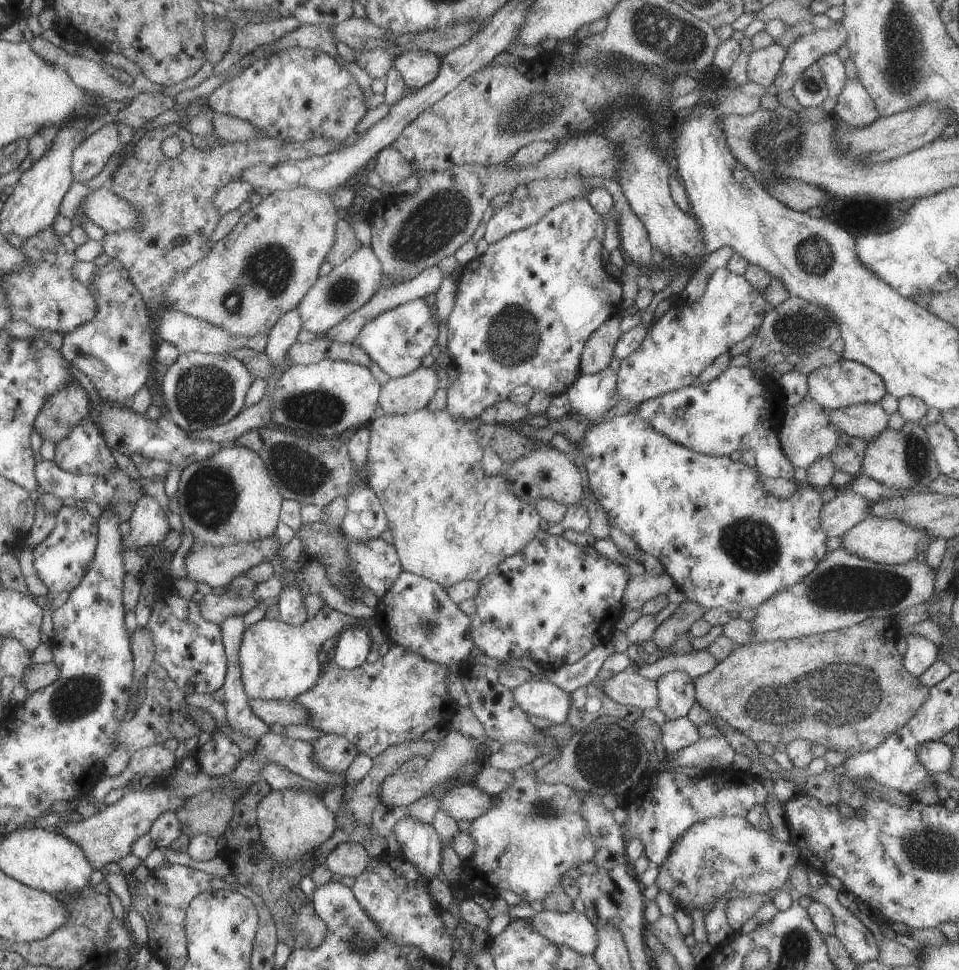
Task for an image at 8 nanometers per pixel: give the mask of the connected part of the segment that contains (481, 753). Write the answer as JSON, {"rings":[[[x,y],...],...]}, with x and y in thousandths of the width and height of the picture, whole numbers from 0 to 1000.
{"rings":[[[466,752],[466,757],[459,763],[460,767],[449,775],[447,784],[444,784],[443,792],[436,795],[412,796],[408,800],[404,800],[395,812],[395,827],[403,832],[423,832],[431,829],[441,821],[450,821],[454,810],[464,808],[468,802],[474,802],[479,798],[479,794],[487,788],[493,786],[501,787],[508,778],[507,770],[493,769],[493,763],[483,759],[480,755]]]}

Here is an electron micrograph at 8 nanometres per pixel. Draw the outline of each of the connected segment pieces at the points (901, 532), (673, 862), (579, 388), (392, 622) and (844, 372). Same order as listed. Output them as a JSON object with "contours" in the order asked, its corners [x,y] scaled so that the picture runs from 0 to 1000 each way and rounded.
{"contours":[[[[904,531],[898,538],[878,551],[876,565],[894,575],[911,580],[936,582],[952,577],[973,557],[969,551],[954,546],[938,536],[919,536],[913,532]]],[[[767,841],[739,842],[722,849],[710,862],[706,862],[693,889],[686,892],[686,901],[682,907],[687,920],[694,922],[706,932],[706,938],[712,938],[721,946],[721,963],[725,971],[735,972],[737,961],[733,946],[739,940],[742,932],[753,922],[765,918],[771,923],[787,921],[805,923],[820,914],[823,895],[833,888],[833,875],[824,866],[814,868],[804,861],[785,854],[777,843]]],[[[635,377],[620,385],[608,385],[591,400],[595,428],[607,433],[623,433],[643,416],[642,384]]],[[[419,588],[408,606],[394,619],[390,638],[410,664],[433,672],[445,682],[464,687],[469,694],[477,693],[478,684],[486,679],[486,671],[494,666],[490,652],[491,636],[472,623],[465,606],[426,589]]],[[[877,370],[867,377],[855,377],[840,388],[842,408],[861,423],[881,421],[887,416],[914,415],[923,404],[921,391],[894,372]]]]}

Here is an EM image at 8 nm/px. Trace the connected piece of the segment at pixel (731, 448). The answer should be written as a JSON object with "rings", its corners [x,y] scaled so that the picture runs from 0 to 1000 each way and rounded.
{"rings":[[[759,377],[741,394],[722,396],[702,404],[697,404],[691,408],[683,409],[666,415],[657,423],[658,427],[664,427],[668,433],[673,433],[679,441],[682,441],[700,456],[709,458],[723,466],[728,466],[737,470],[759,470],[763,466],[775,466],[783,464],[786,468],[788,487],[800,493],[827,494],[828,480],[819,472],[815,460],[813,459],[810,441],[813,439],[816,425],[814,416],[806,412],[806,406],[802,400],[792,392],[785,388],[785,380],[781,378]]]}

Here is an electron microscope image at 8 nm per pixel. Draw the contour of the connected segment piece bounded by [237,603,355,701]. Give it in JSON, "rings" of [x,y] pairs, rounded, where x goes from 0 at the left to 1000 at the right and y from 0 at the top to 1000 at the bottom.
{"rings":[[[337,622],[326,637],[314,645],[301,645],[293,640],[272,638],[253,651],[247,680],[250,685],[250,700],[259,720],[270,722],[303,722],[321,712],[335,693],[331,672],[339,660],[360,646],[370,646],[369,638],[357,628]]]}

